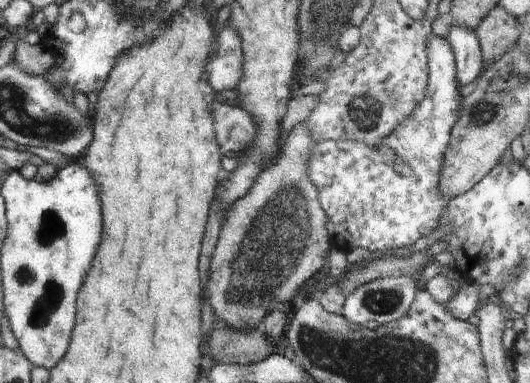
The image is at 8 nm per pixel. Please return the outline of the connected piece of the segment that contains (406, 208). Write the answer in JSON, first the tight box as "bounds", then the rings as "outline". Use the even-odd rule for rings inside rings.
{"bounds":[308,34,465,253],"outline":[[[430,34],[429,42],[427,42],[427,57],[429,66],[429,75],[427,82],[427,90],[425,90],[425,97],[414,109],[414,112],[392,133],[385,139],[382,138],[382,142],[377,147],[371,147],[366,143],[357,141],[333,141],[325,140],[320,141],[312,149],[312,158],[310,159],[308,180],[314,183],[318,188],[318,196],[320,206],[327,216],[327,233],[330,239],[330,246],[336,247],[341,251],[351,251],[353,248],[361,247],[369,251],[379,251],[385,253],[391,249],[398,249],[402,247],[409,247],[412,243],[415,243],[420,237],[430,236],[431,232],[434,232],[439,226],[441,214],[446,208],[449,199],[443,197],[438,192],[438,179],[441,171],[441,164],[443,163],[444,153],[449,145],[450,133],[453,126],[456,124],[456,114],[459,113],[458,107],[461,104],[461,97],[459,97],[460,91],[465,91],[459,85],[457,79],[457,72],[455,68],[455,58],[449,46],[449,42],[445,38],[440,38],[434,34]]]}

